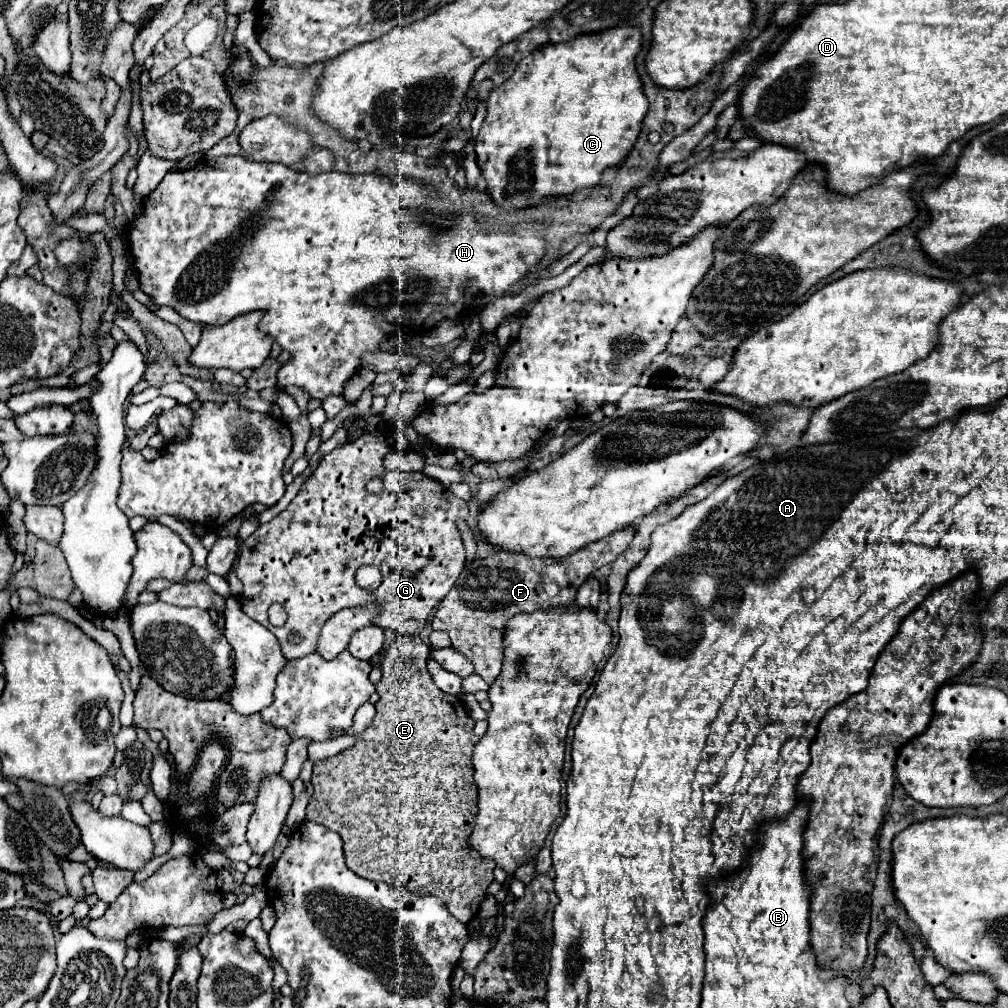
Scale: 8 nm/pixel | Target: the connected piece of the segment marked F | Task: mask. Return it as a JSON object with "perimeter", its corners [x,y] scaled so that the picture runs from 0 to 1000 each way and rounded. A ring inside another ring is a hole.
{"perimeter":[[[621,523],[619,527],[611,527],[611,531],[595,535],[595,539],[585,539],[583,543],[558,555],[526,553],[522,549],[508,547],[490,547],[482,553],[472,553],[456,568],[452,582],[448,582],[448,586],[437,596],[429,612],[429,624],[442,626],[448,634],[448,642],[466,654],[472,668],[486,680],[498,664],[504,614],[514,608],[567,602],[573,582],[589,566],[605,561],[613,551],[617,551],[629,531],[631,525]]]}

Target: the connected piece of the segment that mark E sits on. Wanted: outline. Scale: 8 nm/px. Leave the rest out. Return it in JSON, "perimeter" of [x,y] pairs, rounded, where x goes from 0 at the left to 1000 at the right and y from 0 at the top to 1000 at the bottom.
{"perimeter":[[[405,630],[393,632],[391,638],[385,644],[379,646],[379,654],[377,654],[379,674],[373,680],[373,688],[377,689],[377,695],[373,697],[373,711],[371,711],[369,719],[361,727],[355,729],[355,735],[353,735],[351,741],[312,759],[312,769],[310,769],[312,791],[306,797],[304,813],[325,820],[339,830],[343,858],[351,866],[355,866],[357,870],[405,880],[405,884],[409,884],[417,890],[425,890],[425,888],[435,890],[454,914],[464,916],[474,906],[474,898],[480,892],[484,878],[490,874],[488,864],[492,860],[492,856],[488,856],[486,852],[476,852],[476,848],[472,848],[472,844],[464,844],[464,816],[468,816],[468,797],[472,797],[472,785],[470,785],[472,779],[470,779],[470,773],[468,773],[470,765],[468,765],[466,751],[468,751],[468,743],[476,735],[476,731],[472,731],[472,727],[470,727],[470,713],[466,713],[458,693],[452,691],[452,689],[444,689],[431,680],[429,670],[425,668],[425,662],[423,662],[425,650],[427,650],[427,640],[421,638],[417,632],[409,632],[409,630],[407,632]]]}

